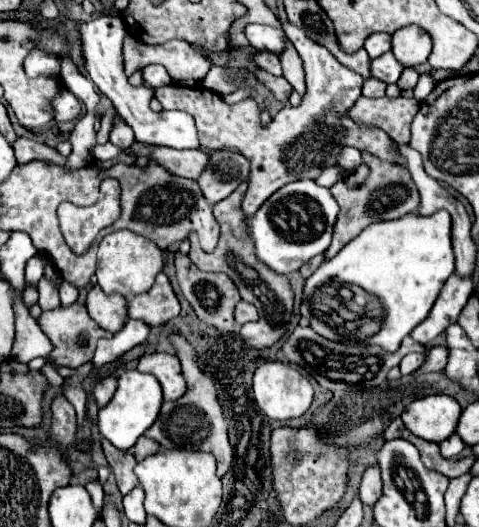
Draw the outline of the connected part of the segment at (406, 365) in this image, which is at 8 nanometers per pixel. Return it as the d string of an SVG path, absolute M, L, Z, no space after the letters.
M412 352L412 354L406 354L404 358L402 358L402 362L400 362L400 372L406 376L406 374L412 374L414 370L418 370L422 364L424 364L424 358L426 358L426 354L416 354L416 352Z

